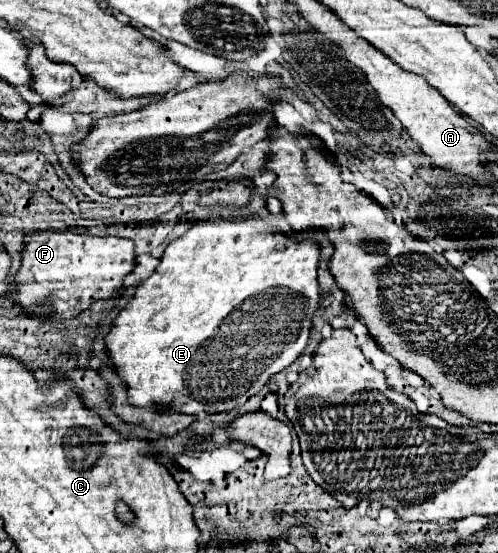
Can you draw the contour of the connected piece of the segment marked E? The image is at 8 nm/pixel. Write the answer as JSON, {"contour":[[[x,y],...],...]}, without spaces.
{"contour":[[[254,219],[194,221],[190,225],[190,229],[180,239],[172,241],[166,247],[154,275],[150,275],[146,281],[142,281],[136,287],[136,293],[130,299],[130,303],[114,319],[110,333],[104,337],[104,343],[106,343],[110,365],[116,369],[118,377],[126,385],[130,405],[134,405],[134,407],[158,405],[158,407],[172,409],[172,411],[184,413],[184,415],[200,415],[200,413],[212,415],[212,413],[232,411],[232,409],[242,407],[252,395],[256,395],[270,381],[270,377],[274,373],[288,369],[296,361],[296,357],[302,353],[302,349],[306,347],[310,327],[312,327],[312,315],[318,309],[318,301],[320,301],[320,287],[318,287],[318,279],[316,279],[318,245],[312,239],[296,241],[294,237],[280,235],[280,233],[250,233],[248,221],[254,221]]]}

